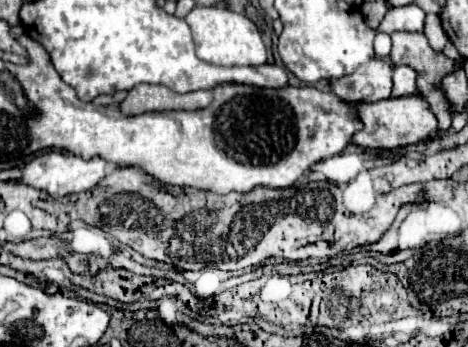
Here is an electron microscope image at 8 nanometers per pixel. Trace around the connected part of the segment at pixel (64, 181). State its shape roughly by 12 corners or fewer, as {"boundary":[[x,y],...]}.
{"boundary":[[46,152],[18,182],[50,198],[86,192],[106,176],[102,158]]}

